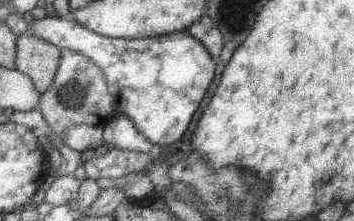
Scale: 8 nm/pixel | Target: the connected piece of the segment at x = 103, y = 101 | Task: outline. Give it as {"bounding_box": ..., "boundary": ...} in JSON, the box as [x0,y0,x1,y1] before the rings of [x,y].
{"bounding_box":[40,48,117,141],"boundary":[[[64,48],[60,50],[60,65],[55,75],[55,81],[40,95],[40,112],[54,135],[64,141],[64,130],[86,123],[88,125],[102,125],[117,114],[116,103],[109,93],[108,83],[104,71],[96,65],[90,57]]]}

